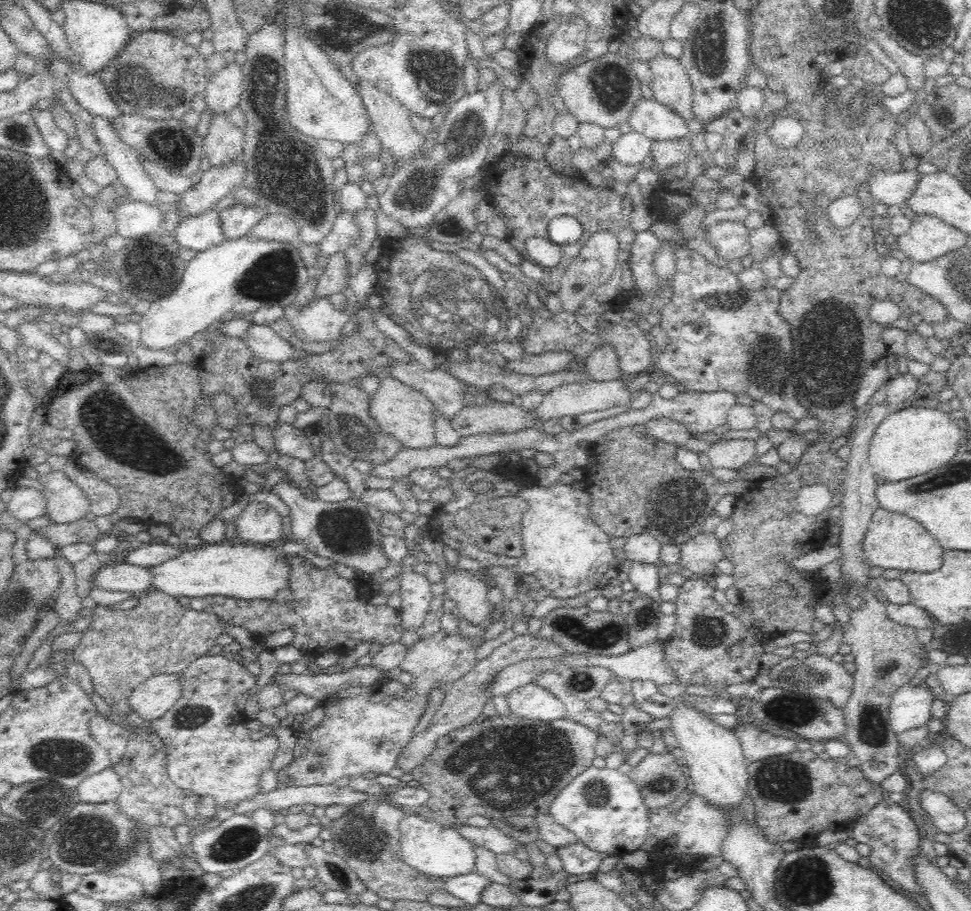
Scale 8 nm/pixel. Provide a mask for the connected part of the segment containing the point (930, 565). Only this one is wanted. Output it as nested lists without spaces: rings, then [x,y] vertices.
[[[880,507],[874,511],[871,523],[862,538],[862,550],[869,566],[905,572],[934,572],[942,564],[945,551],[923,524],[900,512]]]

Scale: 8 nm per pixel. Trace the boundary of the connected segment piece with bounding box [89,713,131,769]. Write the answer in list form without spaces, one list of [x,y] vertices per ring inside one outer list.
[[[98,713],[90,719],[89,729],[98,747],[107,751],[111,767],[115,769],[124,758],[131,734]]]

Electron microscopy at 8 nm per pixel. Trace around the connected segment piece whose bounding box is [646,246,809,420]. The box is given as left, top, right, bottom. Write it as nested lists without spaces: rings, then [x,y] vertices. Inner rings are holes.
[[[684,246],[678,250],[675,250],[675,274],[673,275],[673,295],[671,302],[661,310],[661,328],[668,334],[669,343],[667,349],[662,354],[655,355],[655,361],[653,366],[650,366],[646,370],[646,374],[651,374],[652,371],[664,372],[673,376],[678,384],[681,384],[681,388],[684,391],[690,391],[695,393],[715,393],[715,392],[729,392],[735,395],[745,394],[755,401],[765,402],[767,407],[773,411],[786,411],[796,420],[800,420],[803,417],[808,417],[809,412],[798,403],[796,399],[796,389],[793,385],[793,340],[791,337],[791,326],[789,322],[786,322],[780,316],[779,306],[780,299],[785,290],[778,289],[774,286],[766,286],[762,289],[746,289],[740,285],[740,279],[738,274],[734,274],[728,267],[720,267],[713,262],[709,262],[705,257],[689,249],[688,246]]]

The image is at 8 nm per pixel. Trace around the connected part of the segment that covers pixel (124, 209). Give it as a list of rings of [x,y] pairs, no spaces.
[[[125,200],[125,203],[117,206],[115,211],[115,232],[120,234],[123,243],[132,242],[142,236],[161,231],[162,218],[163,213],[156,208],[151,208],[148,204]]]

